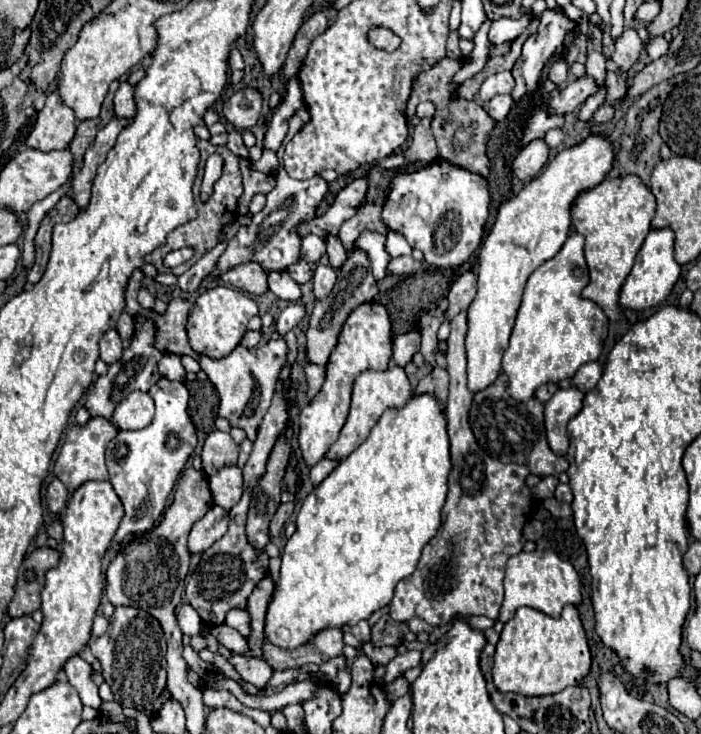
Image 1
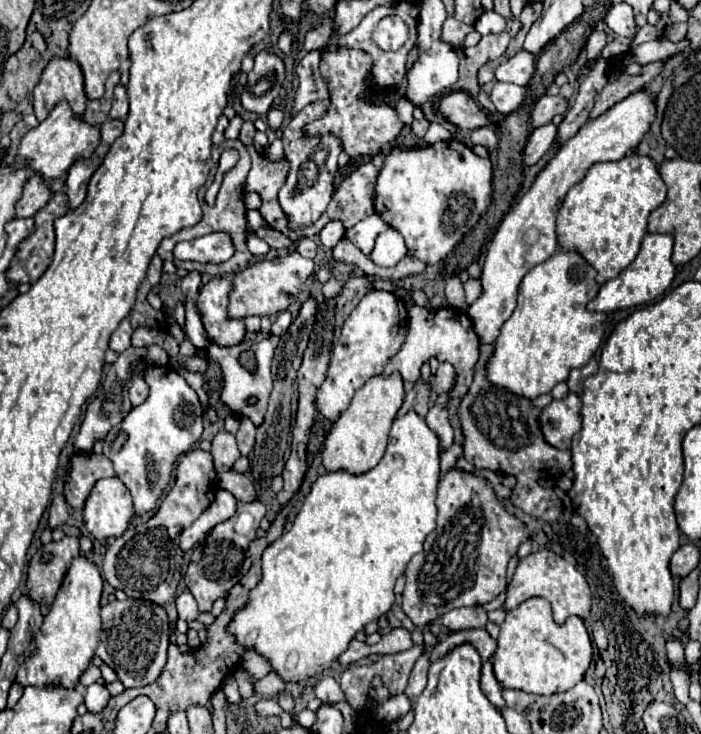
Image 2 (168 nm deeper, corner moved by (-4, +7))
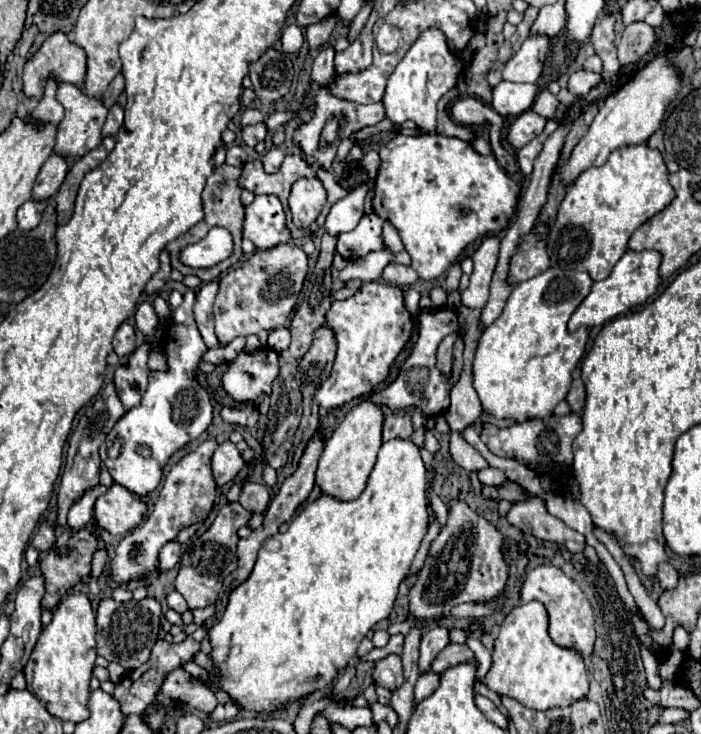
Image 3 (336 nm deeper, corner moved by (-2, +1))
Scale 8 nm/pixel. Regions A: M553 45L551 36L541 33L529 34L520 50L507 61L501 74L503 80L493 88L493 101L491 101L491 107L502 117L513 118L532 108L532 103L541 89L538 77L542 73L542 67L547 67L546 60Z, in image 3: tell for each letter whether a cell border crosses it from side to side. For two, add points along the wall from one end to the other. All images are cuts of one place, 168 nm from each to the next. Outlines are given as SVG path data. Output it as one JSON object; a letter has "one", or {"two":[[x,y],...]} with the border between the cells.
{"A":{"two":[[503,80],[520,82],[537,84]]}}

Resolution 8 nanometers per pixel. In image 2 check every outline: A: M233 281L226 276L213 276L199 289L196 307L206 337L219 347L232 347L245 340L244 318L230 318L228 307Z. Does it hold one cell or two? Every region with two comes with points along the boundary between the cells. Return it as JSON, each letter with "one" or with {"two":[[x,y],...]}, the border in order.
{"A":"one"}

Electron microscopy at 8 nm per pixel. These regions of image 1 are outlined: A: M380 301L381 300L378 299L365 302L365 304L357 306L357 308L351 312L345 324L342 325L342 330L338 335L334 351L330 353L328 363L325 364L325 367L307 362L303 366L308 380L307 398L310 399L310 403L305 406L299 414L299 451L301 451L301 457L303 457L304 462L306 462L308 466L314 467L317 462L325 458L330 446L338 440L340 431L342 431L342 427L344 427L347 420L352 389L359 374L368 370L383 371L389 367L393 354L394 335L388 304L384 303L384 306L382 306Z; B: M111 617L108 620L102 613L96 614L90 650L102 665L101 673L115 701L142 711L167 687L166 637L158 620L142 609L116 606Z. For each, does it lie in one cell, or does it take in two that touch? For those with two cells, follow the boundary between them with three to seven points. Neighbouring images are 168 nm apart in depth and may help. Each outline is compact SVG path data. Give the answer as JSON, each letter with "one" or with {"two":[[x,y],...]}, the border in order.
{"A":{"two":[[325,367],[323,382],[310,400]]},"B":{"two":[[109,620],[109,629],[92,639]]}}

